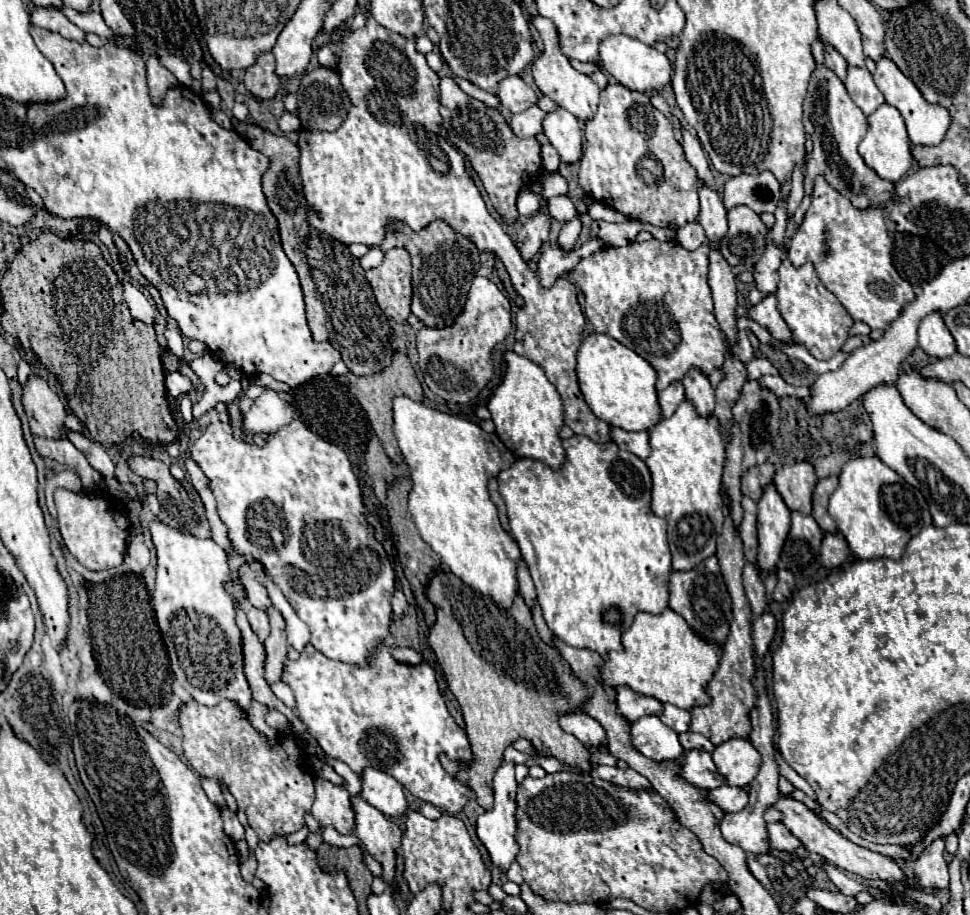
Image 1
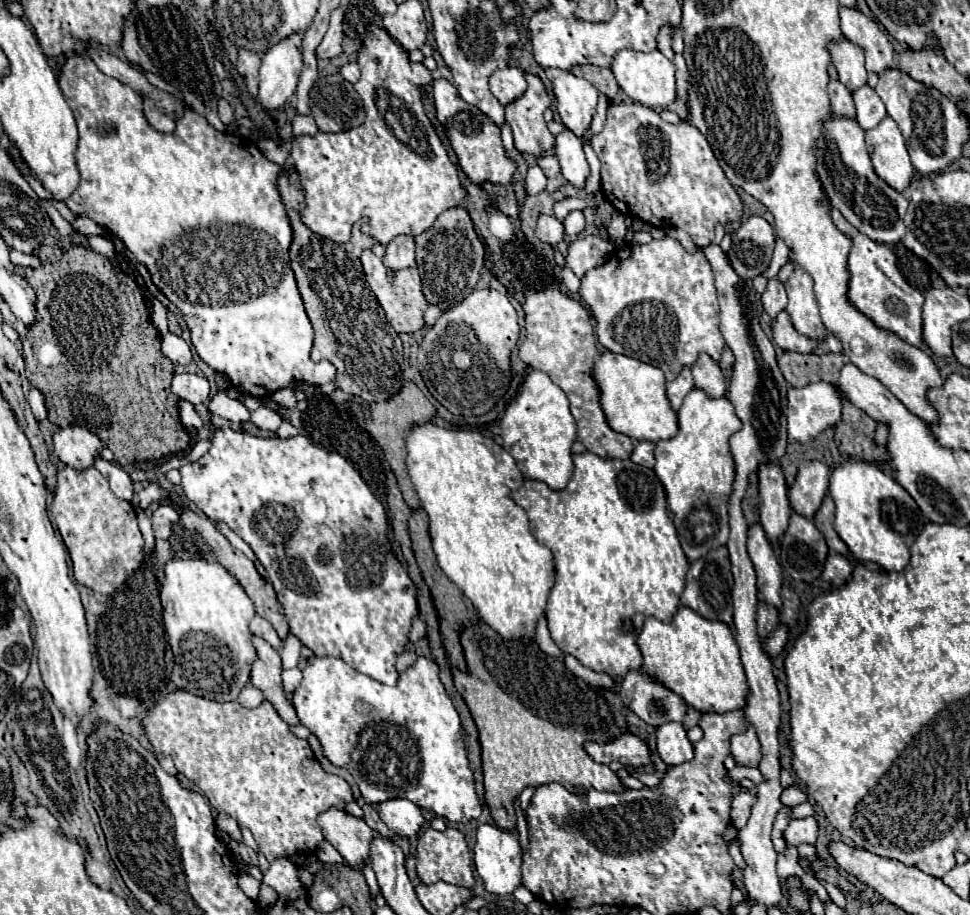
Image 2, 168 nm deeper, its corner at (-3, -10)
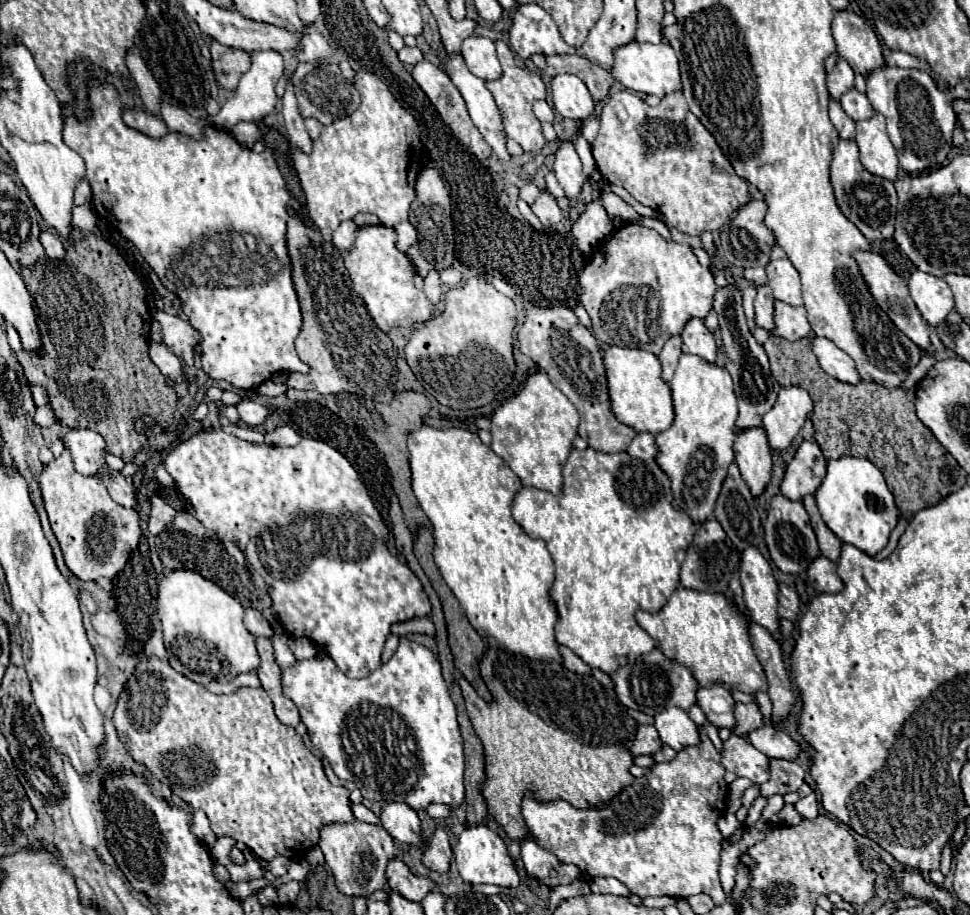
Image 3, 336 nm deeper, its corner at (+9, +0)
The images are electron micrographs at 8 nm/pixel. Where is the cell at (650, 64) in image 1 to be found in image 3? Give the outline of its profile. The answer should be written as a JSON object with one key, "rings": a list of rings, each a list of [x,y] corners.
{"rings":[[[631,41],[627,45],[621,45],[613,51],[613,67],[611,67],[611,75],[615,77],[617,83],[625,85],[631,91],[637,93],[645,93],[645,95],[657,95],[663,97],[667,93],[679,91],[681,89],[681,77],[679,77],[679,63],[677,63],[677,55],[673,51],[673,47],[669,43],[639,43],[639,41]]]}

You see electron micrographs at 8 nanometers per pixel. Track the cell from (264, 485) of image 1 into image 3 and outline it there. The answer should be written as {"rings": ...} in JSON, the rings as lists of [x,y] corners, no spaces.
{"rings":[[[201,431],[201,433],[193,435],[191,439],[183,441],[181,445],[177,445],[165,457],[163,463],[165,463],[165,469],[169,471],[169,475],[175,479],[175,485],[181,491],[181,495],[195,507],[195,517],[207,529],[213,529],[217,535],[233,541],[245,553],[245,557],[253,565],[253,569],[257,569],[261,573],[261,577],[265,579],[265,583],[269,587],[269,595],[273,599],[273,609],[275,609],[283,629],[291,637],[309,637],[319,649],[325,649],[333,657],[337,667],[347,677],[367,677],[369,673],[373,673],[375,669],[381,667],[381,651],[383,651],[387,637],[391,635],[393,623],[407,621],[413,617],[425,617],[431,613],[431,603],[429,603],[419,579],[415,577],[415,573],[405,563],[401,563],[397,557],[393,557],[389,553],[389,549],[385,547],[387,527],[385,527],[379,511],[375,509],[365,485],[361,483],[357,471],[341,453],[331,453],[331,447],[327,443],[317,441],[313,437],[303,437],[295,447],[273,447],[267,443],[259,445],[259,443],[241,441],[241,439],[225,435],[225,433]]]}

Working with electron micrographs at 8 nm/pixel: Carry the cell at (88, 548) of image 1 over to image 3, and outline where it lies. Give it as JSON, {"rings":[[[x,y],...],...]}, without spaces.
{"rings":[[[65,451],[61,457],[45,465],[39,483],[51,529],[71,573],[81,581],[97,581],[101,577],[113,579],[125,567],[131,551],[137,549],[141,537],[137,511],[117,505],[99,477],[77,473],[69,453]]]}

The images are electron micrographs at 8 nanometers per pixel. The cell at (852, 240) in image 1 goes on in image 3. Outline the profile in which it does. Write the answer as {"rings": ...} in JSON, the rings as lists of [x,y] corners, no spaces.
{"rings":[[[861,249],[855,251],[855,253],[853,253],[853,259],[857,261],[859,271],[861,271],[861,277],[865,279],[867,289],[869,289],[869,293],[873,295],[875,303],[889,315],[889,319],[891,319],[921,351],[923,351],[925,347],[929,347],[929,327],[925,325],[925,321],[921,319],[921,315],[919,315],[917,307],[915,307],[913,299],[911,299],[911,295],[909,295],[907,283],[887,265],[887,261],[885,261],[879,253],[875,253],[875,251],[871,251],[871,249],[867,249],[867,251],[861,251]]]}

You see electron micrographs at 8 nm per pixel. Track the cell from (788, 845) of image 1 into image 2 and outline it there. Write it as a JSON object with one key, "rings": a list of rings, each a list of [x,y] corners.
{"rings":[[[811,815],[811,817],[805,817],[805,819],[793,819],[783,837],[789,845],[799,845],[799,843],[815,843],[817,839],[817,833],[819,833],[819,825],[817,825],[817,819]]]}

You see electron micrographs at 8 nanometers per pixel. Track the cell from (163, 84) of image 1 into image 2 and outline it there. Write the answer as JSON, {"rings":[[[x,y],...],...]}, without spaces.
{"rings":[[[151,99],[143,101],[143,115],[149,121],[149,125],[161,133],[173,133],[175,131],[175,121],[167,115],[163,115],[161,111],[157,111],[157,107],[153,105]]]}

